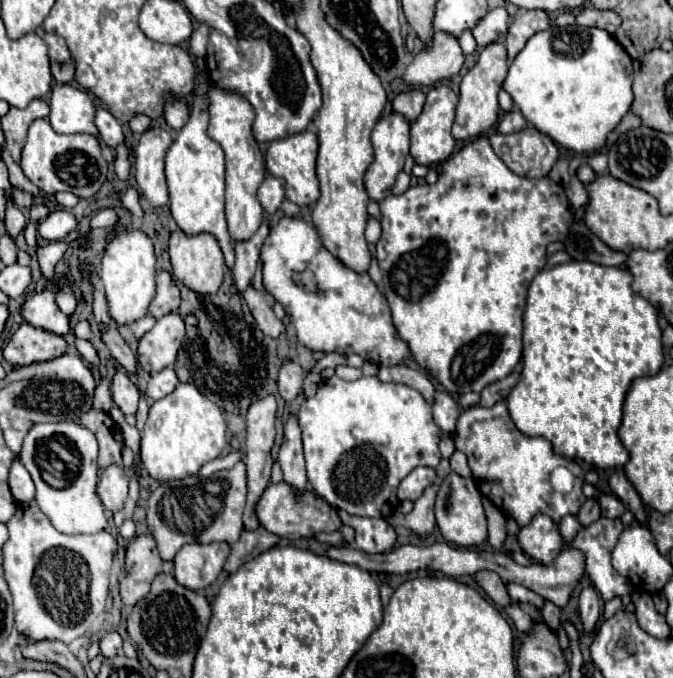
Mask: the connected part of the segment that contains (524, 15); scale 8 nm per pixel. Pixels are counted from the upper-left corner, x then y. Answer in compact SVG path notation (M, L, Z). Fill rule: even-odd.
M533 9L533 11L521 11L513 23L509 25L509 31L505 35L505 49L507 49L507 59L511 61L527 43L527 39L531 35L535 35L537 31L549 29L549 17L545 11L541 9Z

